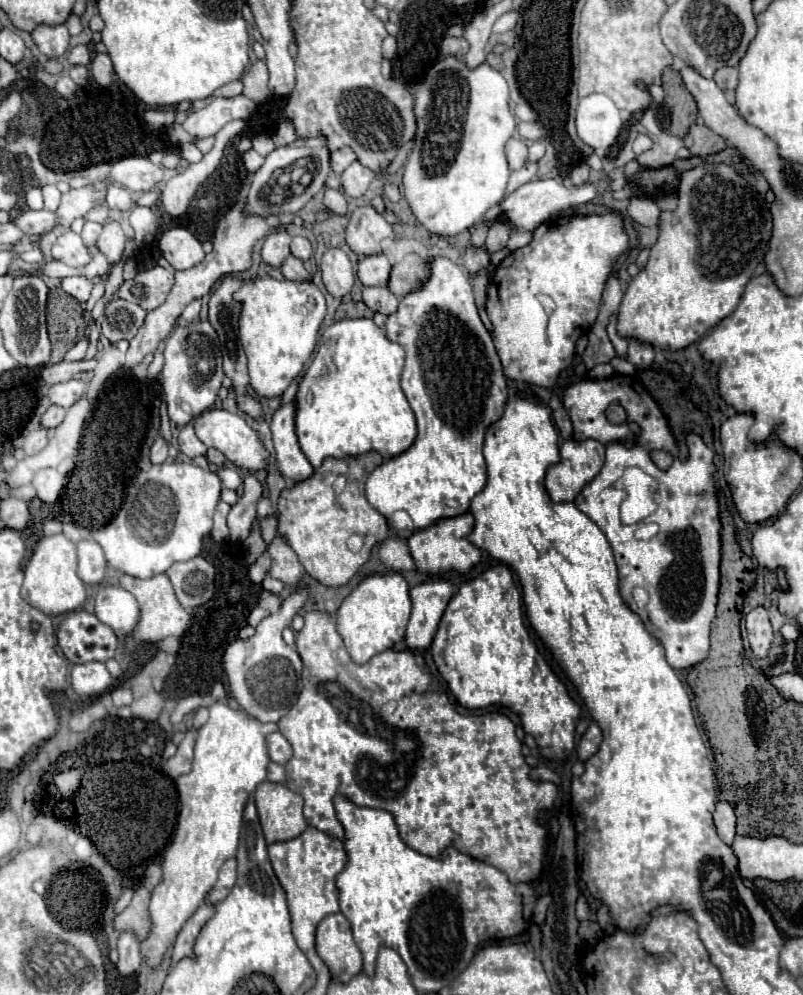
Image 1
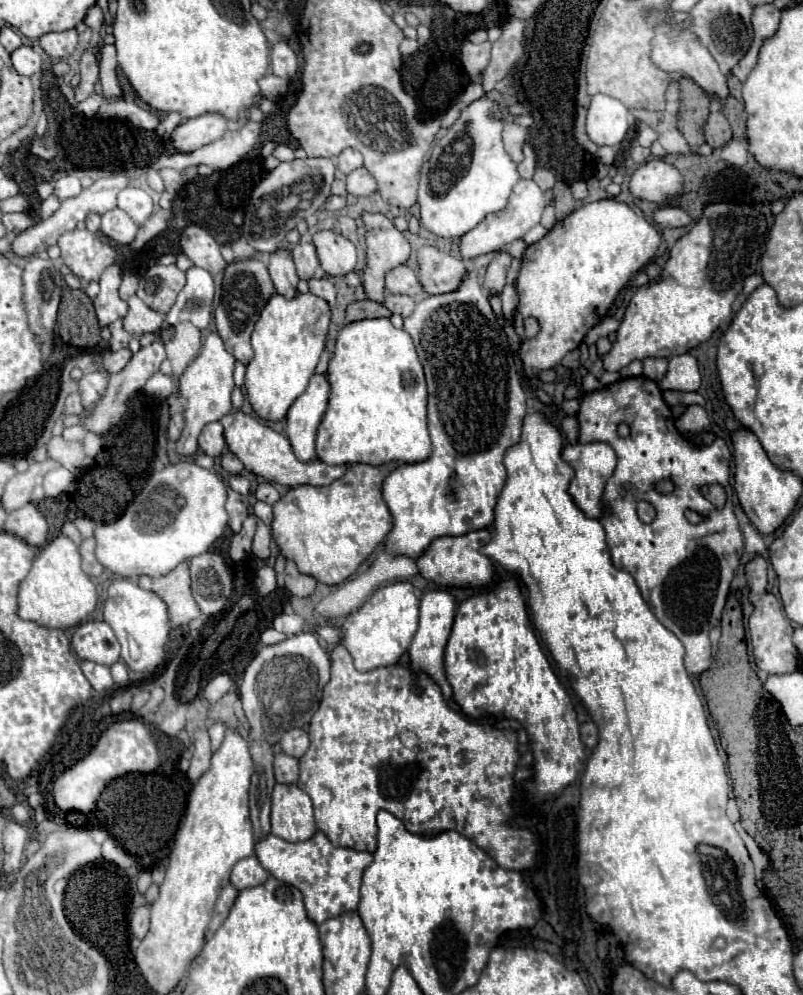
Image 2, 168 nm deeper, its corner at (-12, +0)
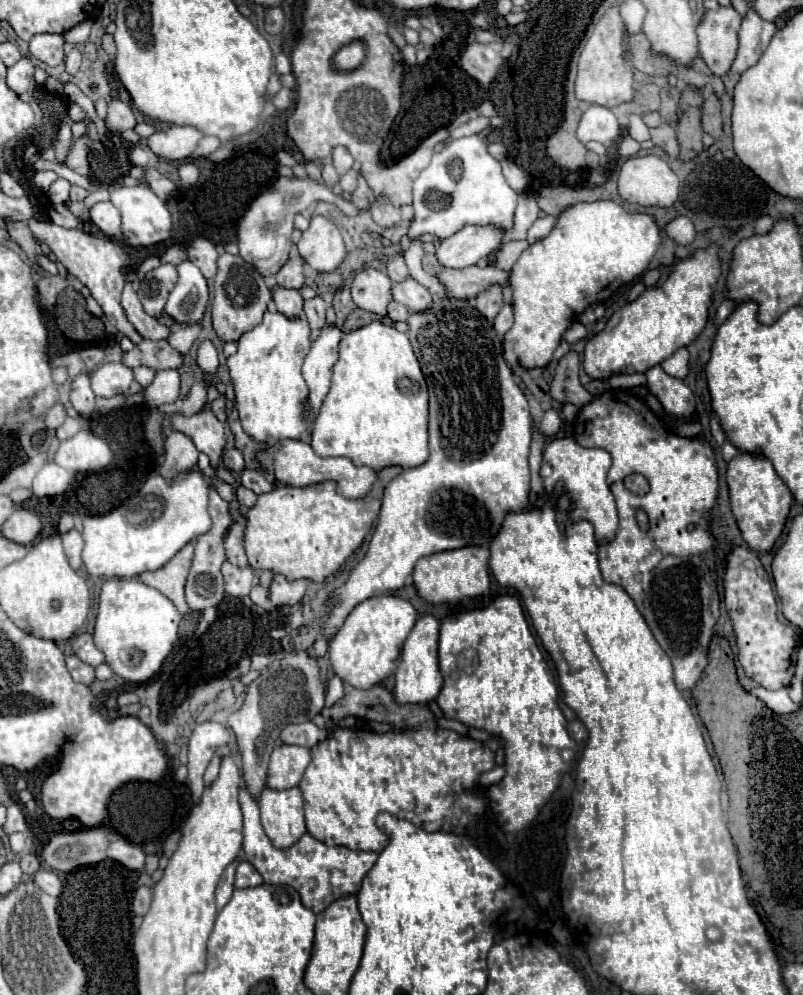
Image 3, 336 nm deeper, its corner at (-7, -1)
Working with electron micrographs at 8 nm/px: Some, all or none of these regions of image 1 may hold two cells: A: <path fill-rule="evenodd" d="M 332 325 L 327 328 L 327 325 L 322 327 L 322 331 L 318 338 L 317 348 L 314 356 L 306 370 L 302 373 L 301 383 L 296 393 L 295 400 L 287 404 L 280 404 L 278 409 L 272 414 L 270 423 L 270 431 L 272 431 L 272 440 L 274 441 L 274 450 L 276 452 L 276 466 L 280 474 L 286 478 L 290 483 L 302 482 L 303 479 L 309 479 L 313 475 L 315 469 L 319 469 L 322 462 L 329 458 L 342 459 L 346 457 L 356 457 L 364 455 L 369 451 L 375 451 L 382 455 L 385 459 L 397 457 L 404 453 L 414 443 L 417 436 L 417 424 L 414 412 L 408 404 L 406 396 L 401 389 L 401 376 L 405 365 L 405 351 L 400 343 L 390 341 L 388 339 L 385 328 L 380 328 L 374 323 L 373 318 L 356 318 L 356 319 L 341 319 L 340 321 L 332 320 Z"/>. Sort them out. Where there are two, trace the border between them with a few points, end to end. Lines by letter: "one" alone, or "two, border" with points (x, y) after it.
A: two, border (295, 400), (294, 426), (299, 448), (305, 458), (315, 468)

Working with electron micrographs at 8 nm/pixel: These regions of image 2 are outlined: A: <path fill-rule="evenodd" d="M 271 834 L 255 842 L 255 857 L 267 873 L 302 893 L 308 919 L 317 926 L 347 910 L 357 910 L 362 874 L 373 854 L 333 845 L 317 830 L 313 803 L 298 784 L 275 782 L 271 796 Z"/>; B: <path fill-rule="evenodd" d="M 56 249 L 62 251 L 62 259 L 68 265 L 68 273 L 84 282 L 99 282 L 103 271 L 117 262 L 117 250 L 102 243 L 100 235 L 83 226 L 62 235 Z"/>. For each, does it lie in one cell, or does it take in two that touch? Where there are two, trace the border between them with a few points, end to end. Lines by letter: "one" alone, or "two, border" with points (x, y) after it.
A: two, border (316, 829), (310, 838), (296, 842), (285, 840), (273, 833), (271, 834)
B: one

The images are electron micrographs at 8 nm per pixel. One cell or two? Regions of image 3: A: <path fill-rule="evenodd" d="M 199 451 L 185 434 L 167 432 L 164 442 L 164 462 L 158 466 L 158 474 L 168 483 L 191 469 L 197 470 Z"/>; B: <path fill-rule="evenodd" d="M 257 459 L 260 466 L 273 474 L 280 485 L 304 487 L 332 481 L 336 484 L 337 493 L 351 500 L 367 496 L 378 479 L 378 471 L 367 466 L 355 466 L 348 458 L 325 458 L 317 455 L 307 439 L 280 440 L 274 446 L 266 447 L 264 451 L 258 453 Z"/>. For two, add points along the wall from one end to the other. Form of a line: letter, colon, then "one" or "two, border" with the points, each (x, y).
A: one
B: one

